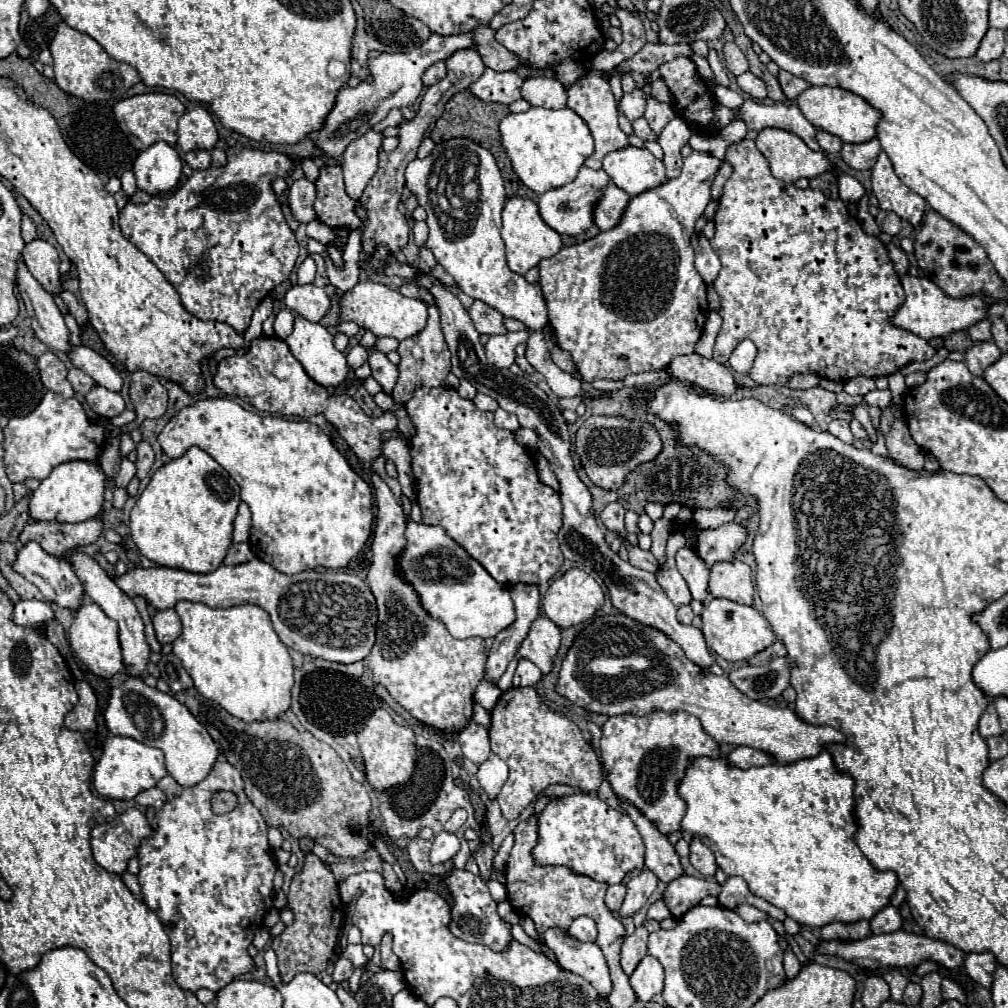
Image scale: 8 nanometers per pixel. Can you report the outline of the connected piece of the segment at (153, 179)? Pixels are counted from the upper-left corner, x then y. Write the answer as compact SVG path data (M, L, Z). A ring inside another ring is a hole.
M158 141L138 155L132 171L136 175L138 189L156 197L176 189L182 177L182 161L174 147Z

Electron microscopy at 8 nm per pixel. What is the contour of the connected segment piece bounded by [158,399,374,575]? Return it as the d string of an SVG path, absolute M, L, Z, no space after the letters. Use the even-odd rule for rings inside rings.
M202 399L176 413L158 435L158 441L170 459L182 457L196 445L228 471L240 487L242 501L252 511L250 547L254 555L284 575L310 571L318 565L334 571L342 569L362 551L372 533L372 489L350 469L348 461L318 425L280 417L260 417L230 399Z

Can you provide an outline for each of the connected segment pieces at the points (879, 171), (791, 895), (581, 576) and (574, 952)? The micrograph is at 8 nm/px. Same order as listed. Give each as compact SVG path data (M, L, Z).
M882 151L872 169L872 191L878 199L880 209L894 211L900 219L918 227L926 211L926 201L912 193L894 173L888 155Z
M830 751L796 761L794 765L770 763L746 771L728 767L724 757L714 761L700 757L686 771L678 793L688 803L682 829L694 837L698 835L714 851L716 863L728 877L744 877L756 897L780 907L800 925L824 927L836 921L848 925L862 919L870 921L878 911L890 905L896 893L896 873L876 871L854 841L858 831L854 817L854 779L834 765Z
M568 569L544 595L544 615L562 629L584 623L604 605L600 585L582 569Z
M552 927L542 935L544 943L554 951L556 961L562 969L568 969L576 975L582 975L590 981L600 997L608 997L612 989L612 981L608 975L606 959L596 943L584 943L568 935L568 931L560 927Z

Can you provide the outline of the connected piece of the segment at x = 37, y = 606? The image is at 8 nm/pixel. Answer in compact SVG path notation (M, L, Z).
M18 601L14 605L14 613L12 613L12 621L16 625L22 627L36 627L46 631L48 623L54 619L54 611L50 607L50 603L46 601Z

